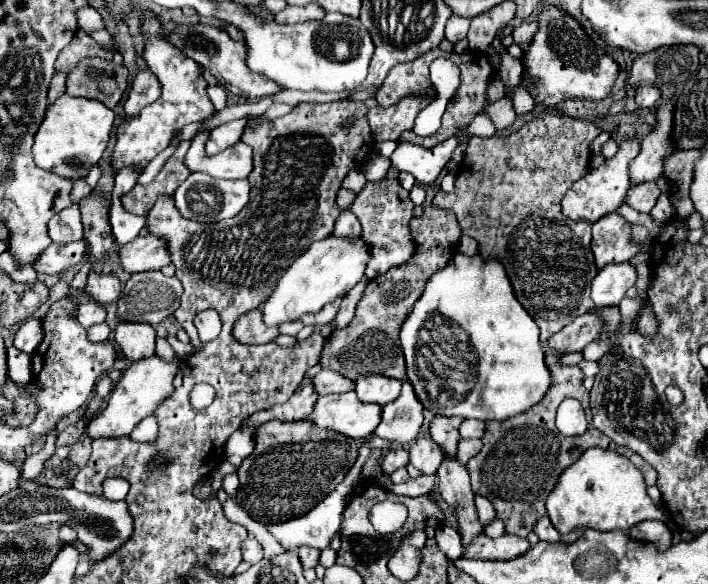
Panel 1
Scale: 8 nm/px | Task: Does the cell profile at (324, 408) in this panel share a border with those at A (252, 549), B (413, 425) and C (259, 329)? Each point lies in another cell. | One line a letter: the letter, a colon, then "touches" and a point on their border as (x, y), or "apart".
A: apart
B: touches (380, 421)
C: apart

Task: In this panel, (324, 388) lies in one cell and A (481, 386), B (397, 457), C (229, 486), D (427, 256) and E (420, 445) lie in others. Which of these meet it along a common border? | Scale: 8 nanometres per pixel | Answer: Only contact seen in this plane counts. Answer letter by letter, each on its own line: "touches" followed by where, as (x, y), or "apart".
A: apart
B: apart
C: apart
D: touches (339, 373)
E: apart

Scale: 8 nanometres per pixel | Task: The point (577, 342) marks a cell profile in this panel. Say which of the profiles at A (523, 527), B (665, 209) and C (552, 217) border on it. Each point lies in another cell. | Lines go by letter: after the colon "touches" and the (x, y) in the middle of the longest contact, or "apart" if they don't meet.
A: touches (556, 350)
B: apart
C: touches (566, 325)

